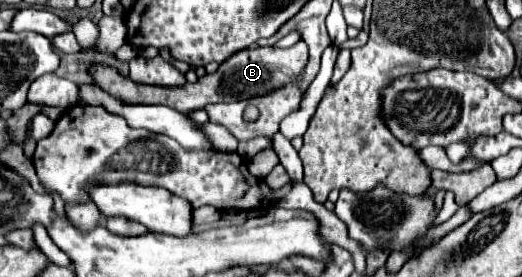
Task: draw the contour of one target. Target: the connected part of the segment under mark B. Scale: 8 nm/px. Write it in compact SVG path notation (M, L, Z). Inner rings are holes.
M297 42L291 48L249 48L243 52L233 54L233 58L225 60L215 74L205 74L195 84L185 84L181 88L163 88L163 86L141 86L137 82L131 82L131 78L121 76L115 68L107 66L93 66L91 74L95 76L95 82L99 86L105 86L109 94L117 94L117 98L125 98L125 102L137 102L137 104L165 104L169 108L175 108L181 114L189 114L193 110L201 110L207 104L217 102L235 102L245 98L255 98L261 94L267 94L269 90L277 90L277 86L283 86L285 82L293 82L297 74L301 72L301 66L307 62L307 46L303 42Z

